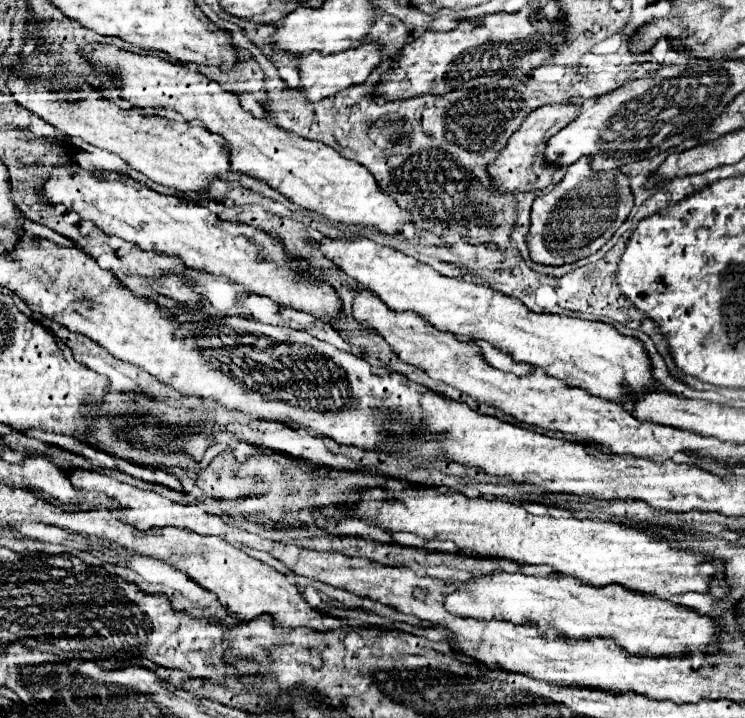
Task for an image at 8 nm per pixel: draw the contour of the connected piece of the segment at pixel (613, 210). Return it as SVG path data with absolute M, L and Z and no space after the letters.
M580 158L566 168L560 184L546 196L538 196L532 204L530 230L526 244L530 258L544 266L564 266L598 252L612 234L624 224L634 202L630 180L620 170L594 172L590 158Z

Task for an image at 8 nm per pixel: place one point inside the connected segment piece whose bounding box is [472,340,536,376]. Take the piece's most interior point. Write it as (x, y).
(494, 356)

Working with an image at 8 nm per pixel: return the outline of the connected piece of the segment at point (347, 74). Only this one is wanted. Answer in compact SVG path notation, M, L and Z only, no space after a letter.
M362 44L356 50L344 50L344 52L336 52L332 56L324 56L320 52L310 52L306 56L300 56L300 82L298 88L304 92L308 102L318 102L322 98L330 98L336 92L350 88L354 84L362 84L370 72L380 64L380 48L376 48L376 44Z

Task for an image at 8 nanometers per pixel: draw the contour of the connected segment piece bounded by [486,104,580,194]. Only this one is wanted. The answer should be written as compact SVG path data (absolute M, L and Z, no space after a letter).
M548 104L530 112L522 122L522 126L508 138L506 148L492 162L488 162L486 170L494 188L502 194L512 194L512 192L536 192L550 186L552 174L556 172L556 168L544 164L542 160L544 146L550 136L554 136L558 130L568 126L570 120L576 118L578 108L580 106L574 106L574 104Z

